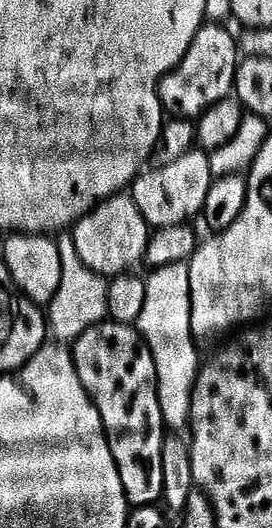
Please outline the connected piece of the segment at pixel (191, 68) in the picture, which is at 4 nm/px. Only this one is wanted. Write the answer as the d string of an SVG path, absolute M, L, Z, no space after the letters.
M205 23L200 26L194 43L186 51L180 64L160 80L161 106L173 118L196 119L233 92L236 83L236 67L242 60L237 38L220 23Z

